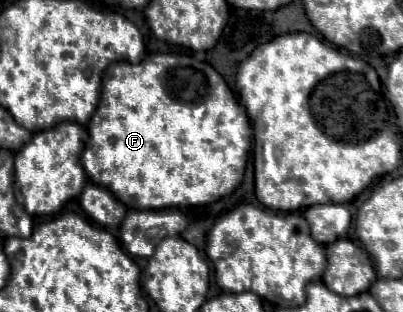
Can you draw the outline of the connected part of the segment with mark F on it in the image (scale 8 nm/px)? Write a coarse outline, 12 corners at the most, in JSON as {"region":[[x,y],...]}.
{"region":[[187,54],[109,64],[83,168],[131,210],[243,180],[253,130]]}

